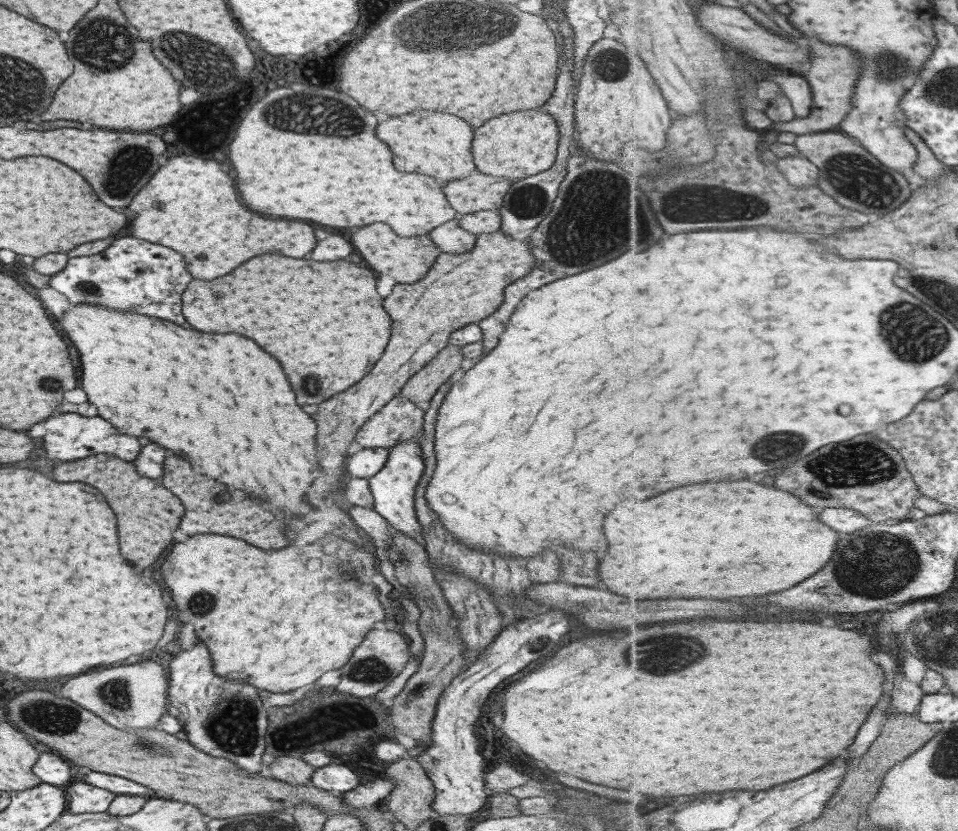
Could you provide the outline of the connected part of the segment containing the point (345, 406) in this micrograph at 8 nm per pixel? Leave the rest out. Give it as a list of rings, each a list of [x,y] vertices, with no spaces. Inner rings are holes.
[[[500,232],[481,233],[471,252],[439,254],[425,274],[413,284],[395,284],[393,292],[383,300],[383,308],[391,318],[391,338],[375,362],[371,372],[355,386],[333,394],[319,404],[317,416],[317,460],[321,476],[313,482],[307,502],[317,504],[337,484],[341,466],[346,462],[346,446],[354,440],[354,432],[381,406],[397,396],[401,387],[423,365],[438,354],[447,344],[449,334],[471,322],[483,320],[501,304],[503,289],[509,283],[525,276],[533,266],[527,240],[514,240]],[[457,302],[463,302],[457,304]],[[423,344],[423,346],[421,346]]]

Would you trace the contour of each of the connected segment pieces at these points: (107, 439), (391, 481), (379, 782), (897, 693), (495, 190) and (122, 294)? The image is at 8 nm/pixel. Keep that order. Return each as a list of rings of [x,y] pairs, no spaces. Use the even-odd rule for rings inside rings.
[[[71,412],[59,414],[59,416],[51,416],[43,422],[45,426],[45,436],[41,438],[41,444],[45,448],[47,458],[51,460],[77,460],[77,458],[85,458],[91,454],[112,454],[115,458],[120,458],[125,462],[133,460],[139,452],[141,446],[145,446],[145,438],[129,438],[125,434],[119,434],[117,430],[113,430],[113,426],[109,426],[103,418],[93,416],[93,418],[85,418],[85,416],[77,416]]]
[[[416,439],[400,442],[388,449],[387,460],[383,468],[368,478],[368,487],[373,497],[373,510],[385,519],[385,522],[397,532],[409,538],[419,539],[420,524],[414,513],[414,490],[422,475],[424,462]]]
[[[375,779],[365,784],[357,785],[355,788],[339,794],[340,800],[347,806],[353,808],[371,808],[381,803],[394,787],[393,781],[385,779]]]
[[[901,670],[893,676],[890,686],[893,700],[888,715],[900,712],[913,715],[918,712],[923,697],[926,695],[919,683],[909,680]]]
[[[474,169],[465,178],[450,180],[443,194],[458,216],[481,210],[498,210],[512,181]]]
[[[119,238],[111,242],[103,252],[81,256],[81,258],[69,258],[65,268],[49,278],[49,286],[63,294],[69,304],[96,304],[111,310],[121,312],[132,312],[133,314],[144,314],[153,316],[159,320],[169,320],[173,324],[183,324],[181,316],[181,293],[191,282],[192,276],[185,270],[184,260],[173,250],[163,248],[159,244],[151,244],[135,238]]]

